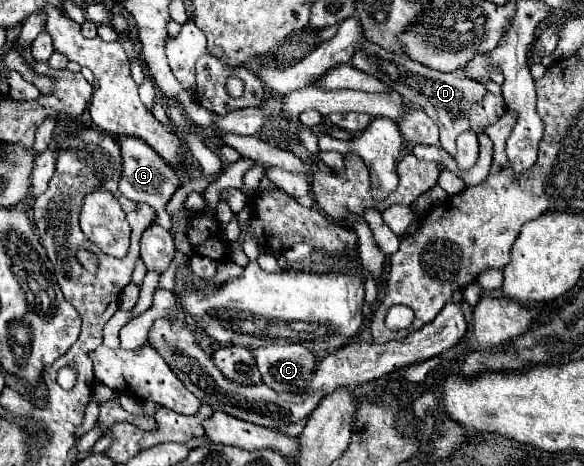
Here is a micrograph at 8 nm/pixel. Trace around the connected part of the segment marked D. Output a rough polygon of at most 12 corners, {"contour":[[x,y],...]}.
{"contour":[[363,43],[353,67],[377,77],[455,137],[485,85]]}

